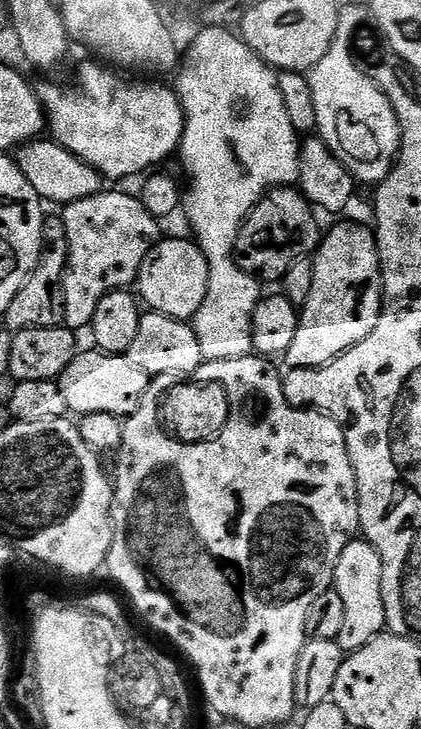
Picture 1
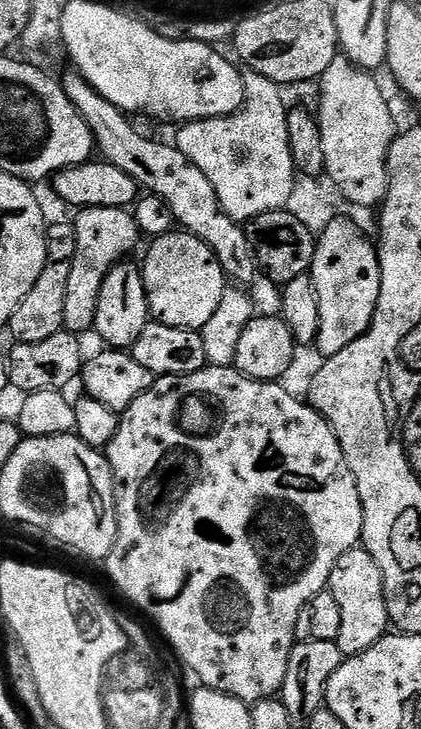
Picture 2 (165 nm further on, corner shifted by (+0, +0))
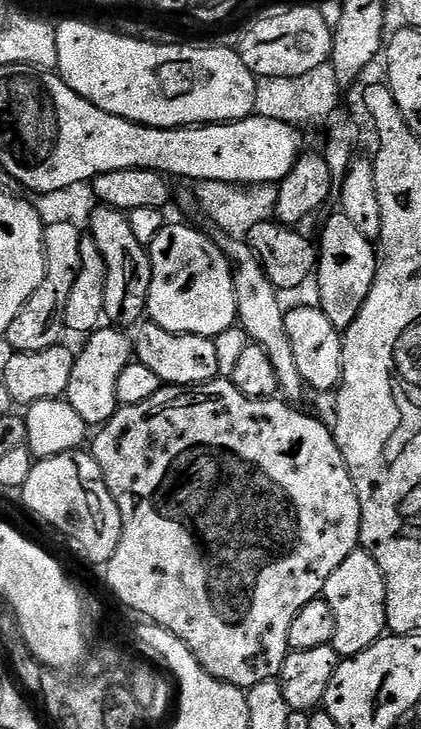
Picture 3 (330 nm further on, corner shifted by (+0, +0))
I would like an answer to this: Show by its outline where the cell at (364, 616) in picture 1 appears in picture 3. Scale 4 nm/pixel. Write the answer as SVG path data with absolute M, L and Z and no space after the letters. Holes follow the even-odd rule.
M363 550L351 552L330 574L322 598L334 610L334 638L332 648L341 658L362 654L375 640L385 635L388 627L386 618L386 582L378 562Z

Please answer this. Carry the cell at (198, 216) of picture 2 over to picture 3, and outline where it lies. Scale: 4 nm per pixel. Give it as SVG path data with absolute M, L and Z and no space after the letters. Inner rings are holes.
M221 235L218 240L220 249L224 251L224 255L228 257L233 270L232 281L234 282L234 298L236 299L236 319L239 327L244 329L244 333L248 335L249 341L258 346L262 346L262 350L266 350L266 354L270 354L270 362L274 366L274 374L280 383L278 392L285 401L300 402L306 393L306 385L302 374L298 374L298 366L294 359L294 350L290 350L290 338L286 338L286 322L284 321L284 311L282 306L278 306L278 298L276 297L277 289L270 282L270 278L266 278L264 267L260 265L260 260L256 256L256 251L252 249L251 244L243 239L236 239L232 236Z

